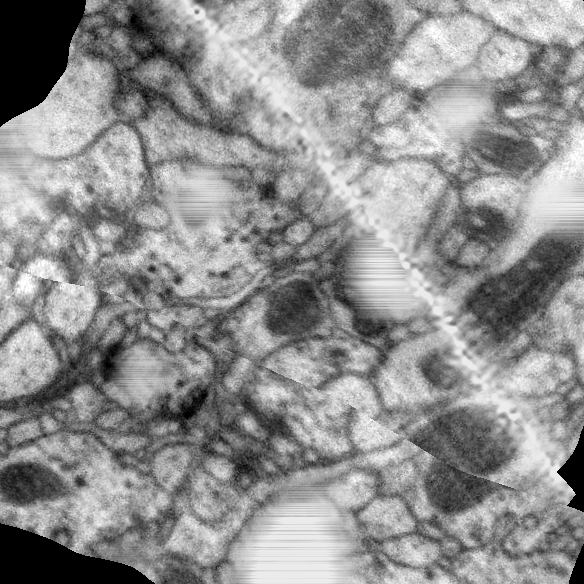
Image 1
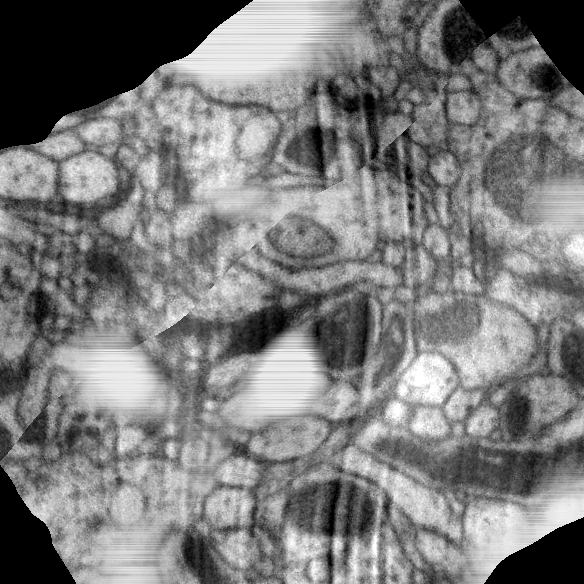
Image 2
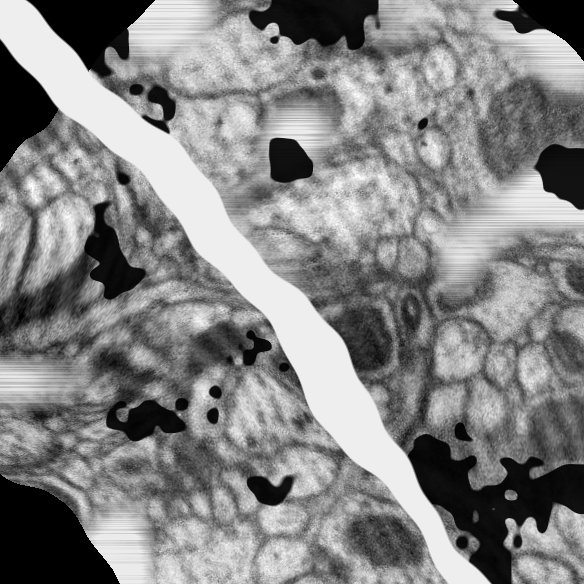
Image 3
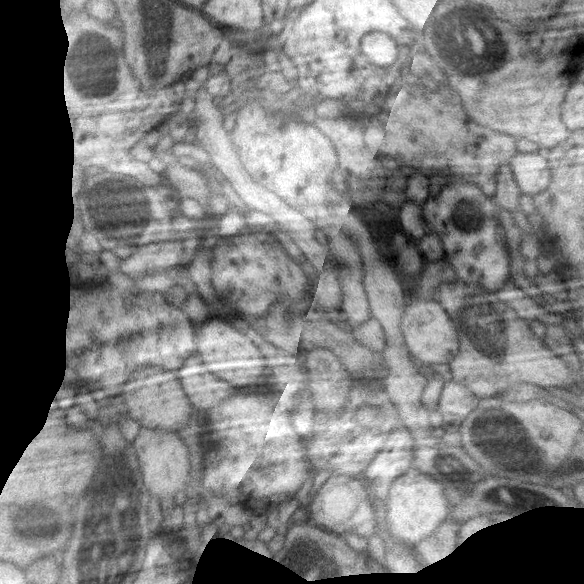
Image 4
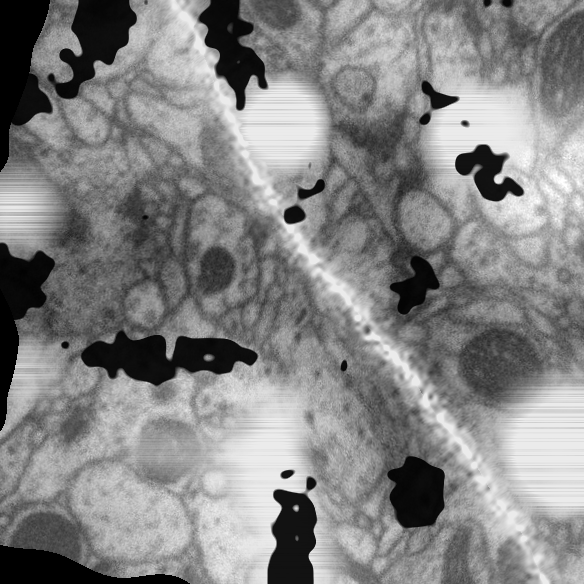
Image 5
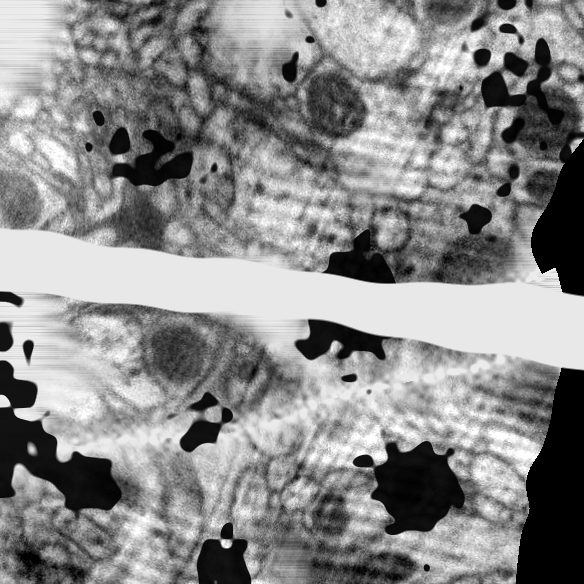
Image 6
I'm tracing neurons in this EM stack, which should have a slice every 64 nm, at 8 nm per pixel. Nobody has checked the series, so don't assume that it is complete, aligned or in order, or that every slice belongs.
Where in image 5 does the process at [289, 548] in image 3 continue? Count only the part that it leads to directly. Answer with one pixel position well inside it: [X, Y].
[509, 201]

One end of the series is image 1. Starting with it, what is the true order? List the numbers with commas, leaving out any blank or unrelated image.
1, 2, 3, 6, 4, 5

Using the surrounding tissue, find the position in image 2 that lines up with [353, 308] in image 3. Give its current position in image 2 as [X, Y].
[349, 308]

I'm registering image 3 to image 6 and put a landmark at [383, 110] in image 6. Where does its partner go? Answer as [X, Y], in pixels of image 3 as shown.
[345, 72]

